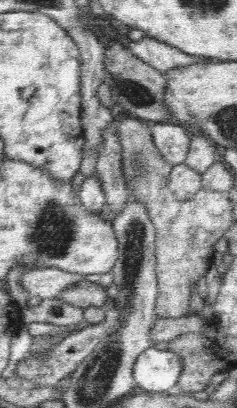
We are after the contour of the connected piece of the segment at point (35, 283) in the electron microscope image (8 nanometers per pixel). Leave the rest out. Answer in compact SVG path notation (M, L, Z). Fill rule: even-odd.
M57 267L32 269L23 273L20 284L28 296L44 298L58 298L58 293L84 281L84 276L79 273L70 273Z

